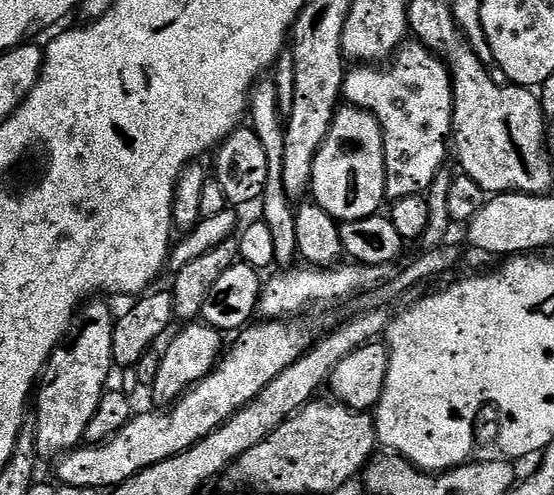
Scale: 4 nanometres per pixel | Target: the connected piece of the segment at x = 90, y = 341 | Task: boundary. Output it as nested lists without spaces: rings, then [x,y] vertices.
[[[94,298],[82,305],[66,339],[55,348],[42,370],[36,388],[38,421],[34,443],[39,457],[58,458],[79,447],[88,430],[88,422],[92,422],[92,414],[96,414],[96,406],[100,406],[100,398],[107,391],[106,379],[110,376],[110,368],[115,367],[112,354],[115,317],[110,316],[110,308],[102,300],[105,299]]]

